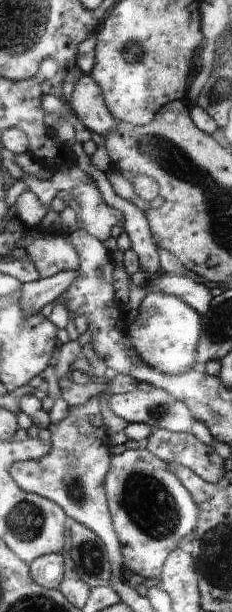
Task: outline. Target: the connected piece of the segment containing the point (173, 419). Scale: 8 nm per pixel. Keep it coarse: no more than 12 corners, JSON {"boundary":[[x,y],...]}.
{"boundary":[[158,388],[110,395],[128,423],[192,434],[185,403]]}

